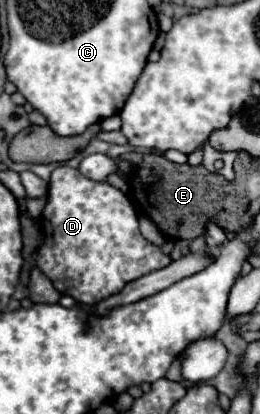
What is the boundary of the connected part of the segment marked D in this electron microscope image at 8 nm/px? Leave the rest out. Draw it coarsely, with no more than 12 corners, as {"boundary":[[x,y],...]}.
{"boundary":[[51,174],[37,266],[91,306],[171,264],[119,188]]}

